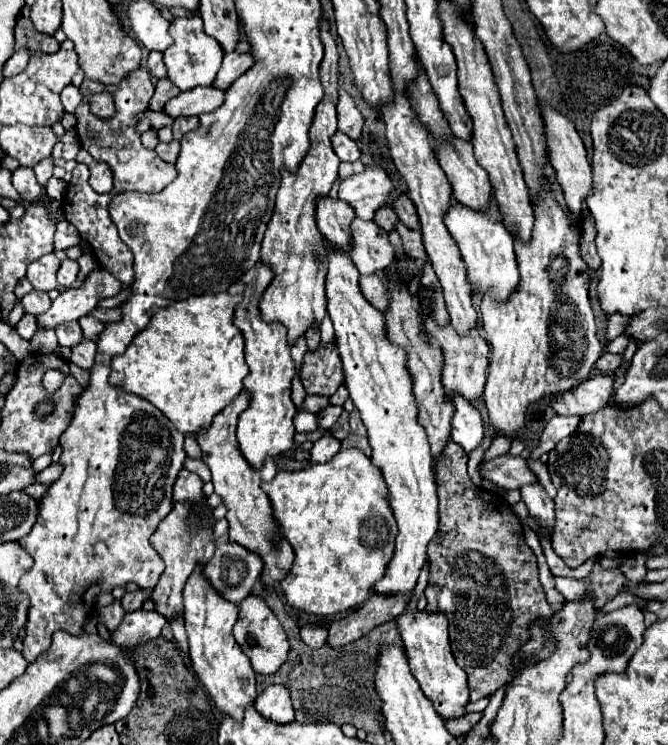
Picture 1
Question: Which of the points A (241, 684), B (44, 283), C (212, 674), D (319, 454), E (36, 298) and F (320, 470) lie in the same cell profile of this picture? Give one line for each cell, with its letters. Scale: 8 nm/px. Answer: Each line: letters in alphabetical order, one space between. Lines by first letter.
A C
B
D
E
F

